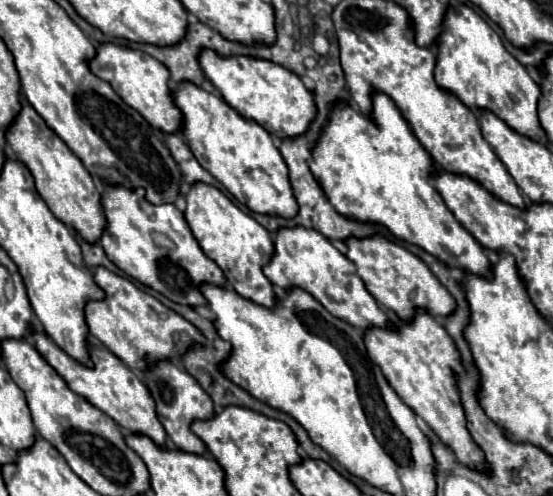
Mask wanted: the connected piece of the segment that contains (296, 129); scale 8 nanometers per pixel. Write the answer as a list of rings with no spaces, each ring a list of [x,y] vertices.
[[[201,49],[199,65],[203,75],[213,83],[221,97],[237,109],[243,117],[257,121],[275,137],[293,137],[293,133],[305,133],[309,121],[315,117],[315,105],[311,91],[289,69],[257,57],[223,57],[213,49]]]

